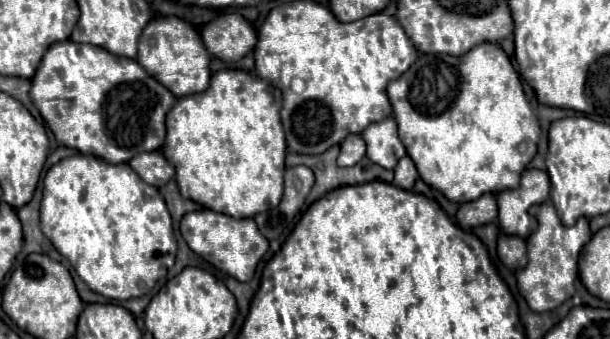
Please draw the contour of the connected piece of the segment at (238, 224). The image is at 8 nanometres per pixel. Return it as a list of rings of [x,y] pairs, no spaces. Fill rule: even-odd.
[[[211,209],[187,213],[181,221],[181,233],[187,245],[205,261],[235,277],[237,281],[251,281],[259,259],[267,253],[269,241],[259,233],[253,219],[233,219]]]

